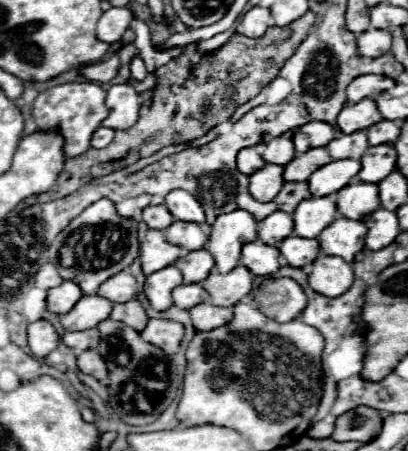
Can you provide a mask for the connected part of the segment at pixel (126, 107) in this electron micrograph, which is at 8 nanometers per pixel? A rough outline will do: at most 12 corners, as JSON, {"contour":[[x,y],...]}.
{"contour":[[130,83],[106,93],[102,127],[118,131],[138,121],[140,101]]}

